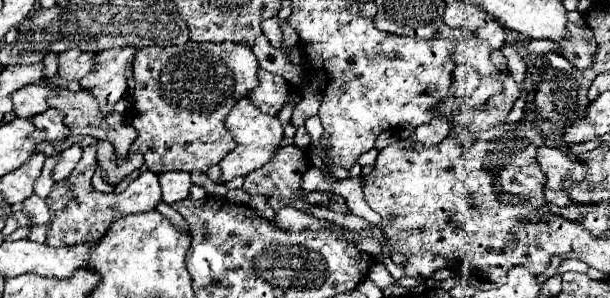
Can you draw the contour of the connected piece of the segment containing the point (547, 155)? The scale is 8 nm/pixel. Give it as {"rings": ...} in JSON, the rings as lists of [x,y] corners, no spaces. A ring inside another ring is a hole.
{"rings":[[[542,146],[538,148],[538,164],[542,166],[542,170],[548,176],[546,182],[546,190],[544,190],[544,198],[550,204],[556,206],[570,206],[572,198],[568,188],[572,184],[580,184],[586,178],[586,162],[582,162],[580,158],[572,158],[570,154],[566,154],[560,148],[548,148]]]}

